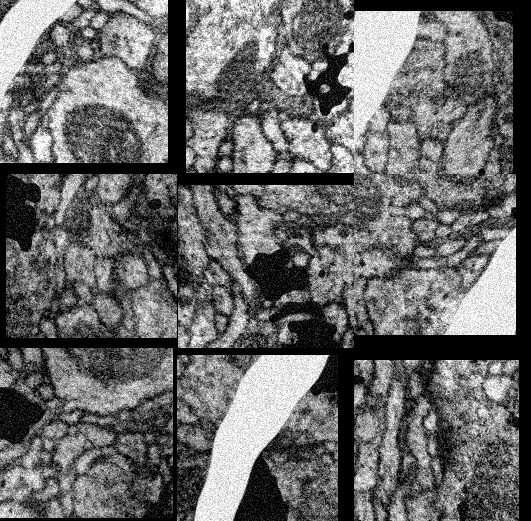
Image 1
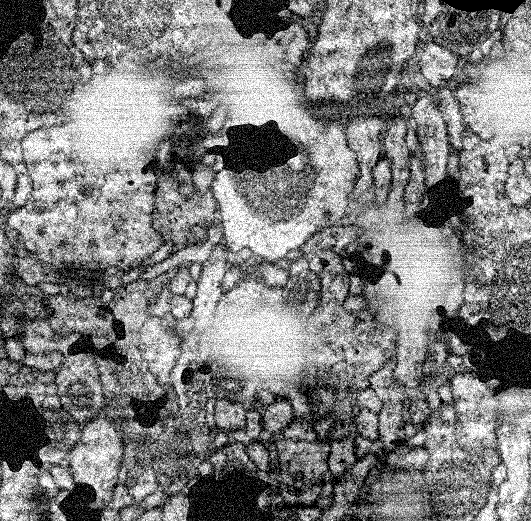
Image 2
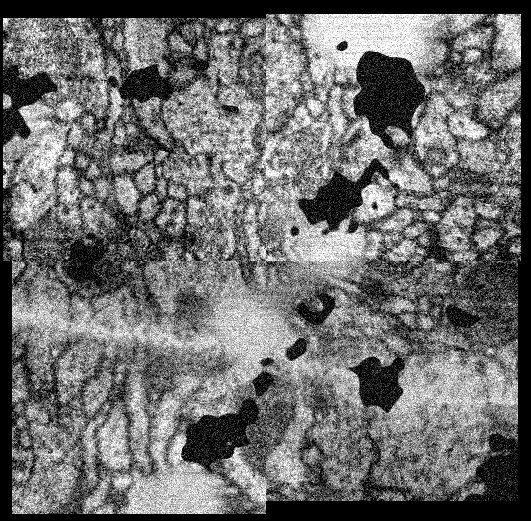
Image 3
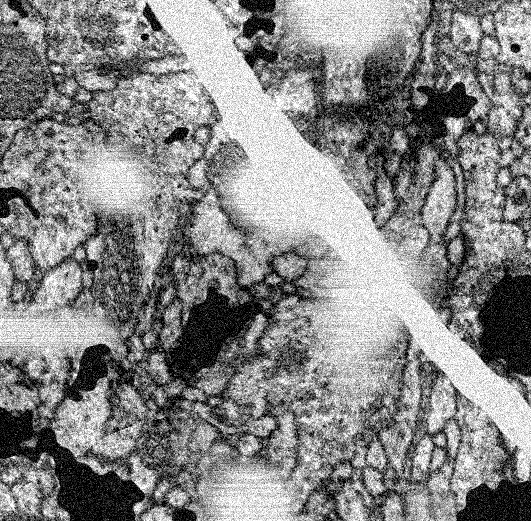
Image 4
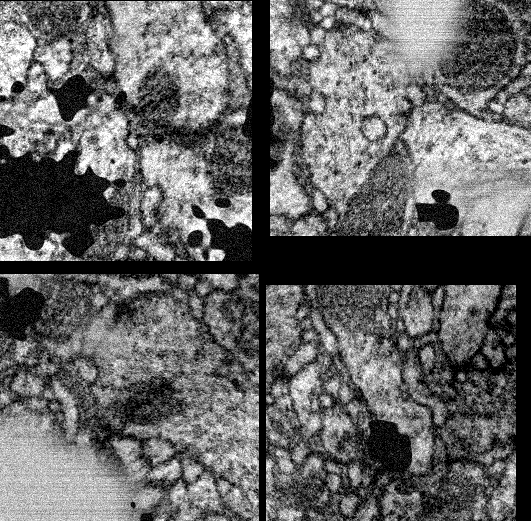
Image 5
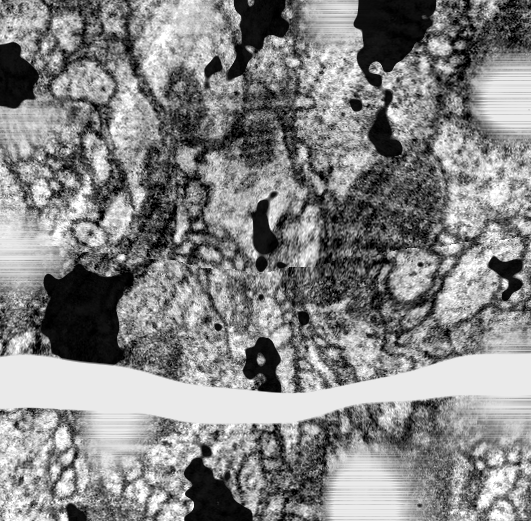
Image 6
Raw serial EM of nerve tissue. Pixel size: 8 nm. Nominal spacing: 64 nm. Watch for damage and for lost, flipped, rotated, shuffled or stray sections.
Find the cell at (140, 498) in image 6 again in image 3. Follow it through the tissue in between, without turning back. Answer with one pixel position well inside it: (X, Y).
(149, 205)

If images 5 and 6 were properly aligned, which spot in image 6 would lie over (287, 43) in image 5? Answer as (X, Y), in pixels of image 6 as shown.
(270, 55)

